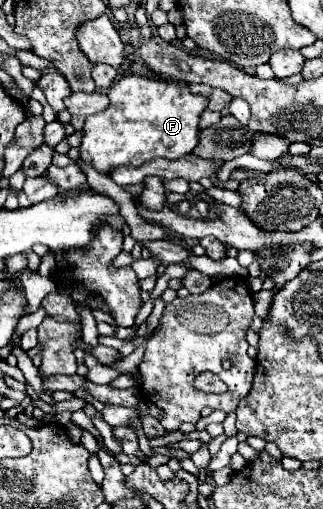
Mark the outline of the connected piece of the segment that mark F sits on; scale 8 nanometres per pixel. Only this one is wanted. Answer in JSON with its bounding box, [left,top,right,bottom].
[80,73,208,175]

